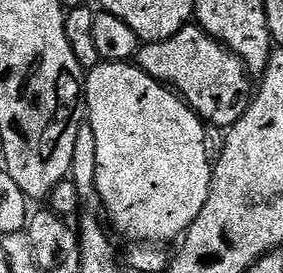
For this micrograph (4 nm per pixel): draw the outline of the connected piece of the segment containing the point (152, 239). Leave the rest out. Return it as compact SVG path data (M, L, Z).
M102 62L84 75L83 89L87 125L95 132L99 152L95 184L104 213L109 213L108 225L133 244L176 243L195 224L195 216L203 212L211 192L213 162L205 147L206 123L168 85L156 82L129 62Z

